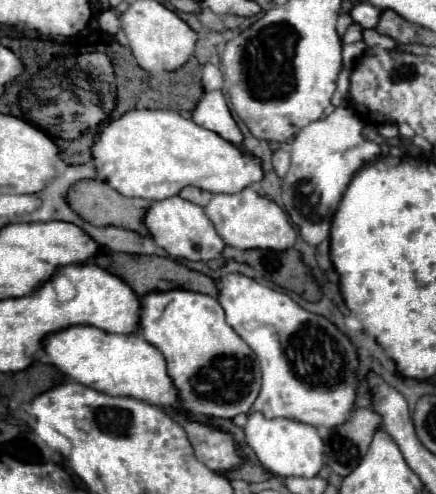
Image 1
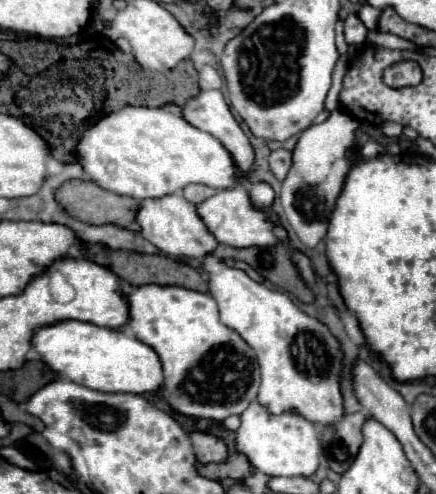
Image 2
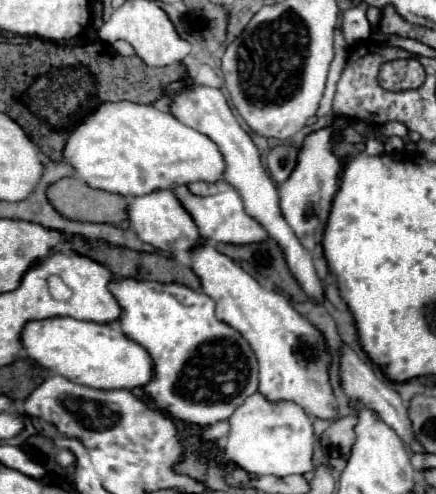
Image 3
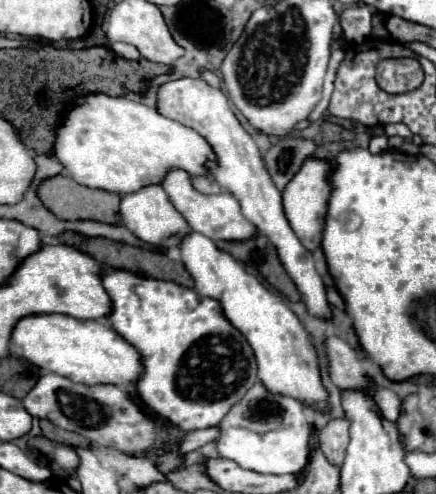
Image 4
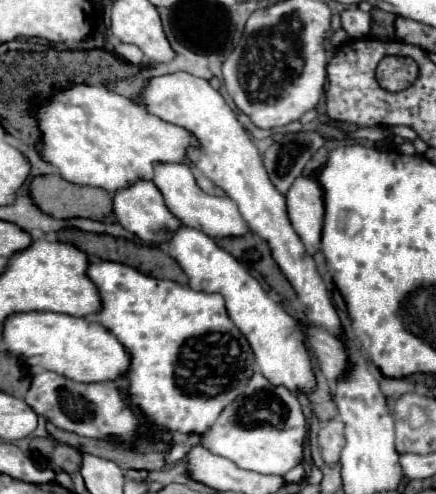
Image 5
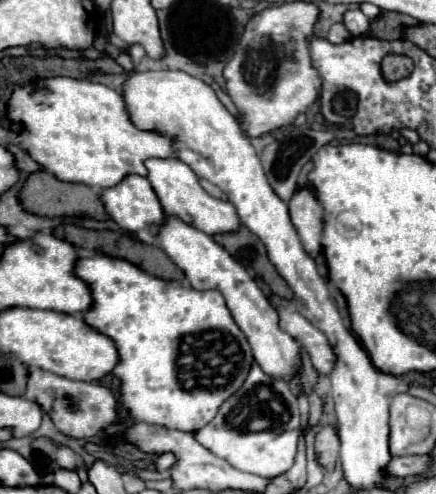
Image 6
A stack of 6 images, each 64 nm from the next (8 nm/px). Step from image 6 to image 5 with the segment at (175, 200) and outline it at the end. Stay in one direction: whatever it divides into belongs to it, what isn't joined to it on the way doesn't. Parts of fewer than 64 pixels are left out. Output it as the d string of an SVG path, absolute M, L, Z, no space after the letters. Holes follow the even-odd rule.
M164 162L164 164L154 164L154 178L152 182L164 196L164 202L168 204L168 210L184 224L190 228L196 228L204 232L210 238L224 238L224 236L242 236L248 232L248 224L242 220L238 206L234 200L226 196L210 196L202 192L194 180L192 170L184 162Z

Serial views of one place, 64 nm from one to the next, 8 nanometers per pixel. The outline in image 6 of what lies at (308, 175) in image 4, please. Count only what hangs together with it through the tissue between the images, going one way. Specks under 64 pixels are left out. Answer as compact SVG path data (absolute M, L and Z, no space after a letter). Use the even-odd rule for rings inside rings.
M310 188L296 192L290 200L290 218L304 244L304 250L316 258L322 252L322 206Z

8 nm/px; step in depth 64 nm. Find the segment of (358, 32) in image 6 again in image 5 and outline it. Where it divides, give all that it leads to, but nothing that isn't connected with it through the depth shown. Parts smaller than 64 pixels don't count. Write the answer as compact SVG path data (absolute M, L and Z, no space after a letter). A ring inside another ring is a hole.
M360 8L344 10L342 12L342 28L354 40L366 38L370 34L370 14L368 12L362 12Z

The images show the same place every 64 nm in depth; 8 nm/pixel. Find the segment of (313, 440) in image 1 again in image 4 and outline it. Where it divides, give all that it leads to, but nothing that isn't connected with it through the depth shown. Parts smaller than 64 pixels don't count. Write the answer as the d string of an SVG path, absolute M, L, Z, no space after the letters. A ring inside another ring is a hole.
M256 380L256 384L244 394L240 402L236 402L224 420L218 424L220 436L216 440L216 452L222 458L234 460L238 466L246 470L254 470L268 476L301 476L302 470L308 464L310 456L310 434L312 426L304 414L304 408L298 400L290 396L272 394ZM266 414L266 416L252 416Z

